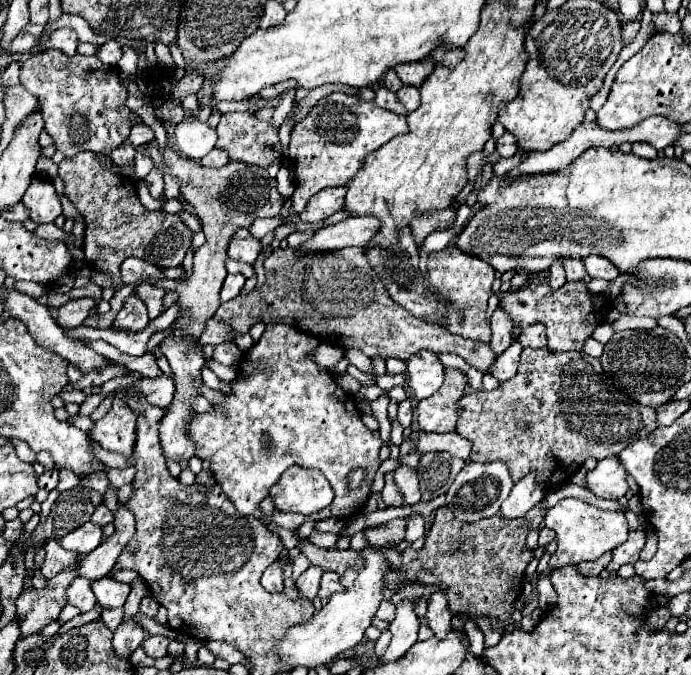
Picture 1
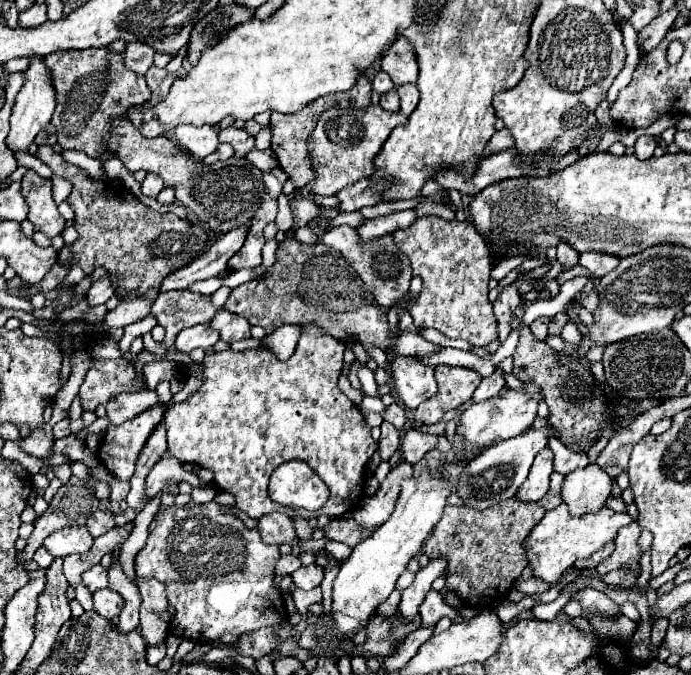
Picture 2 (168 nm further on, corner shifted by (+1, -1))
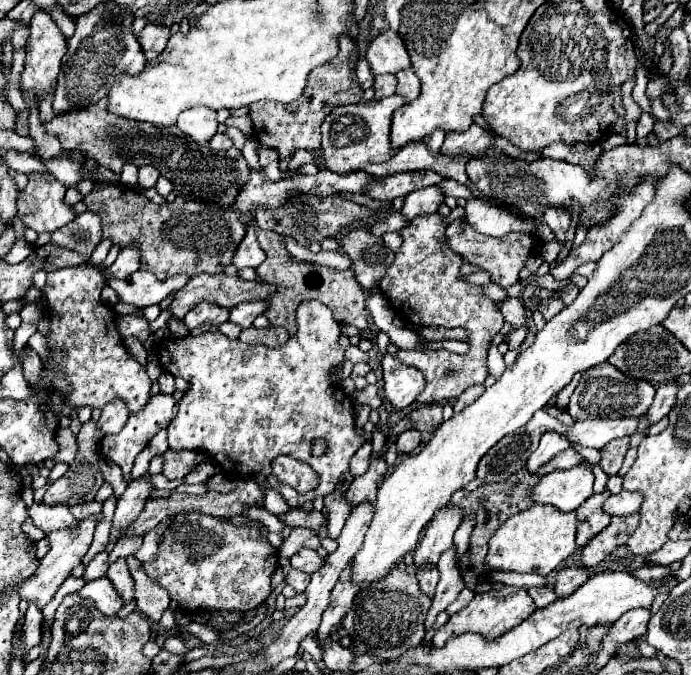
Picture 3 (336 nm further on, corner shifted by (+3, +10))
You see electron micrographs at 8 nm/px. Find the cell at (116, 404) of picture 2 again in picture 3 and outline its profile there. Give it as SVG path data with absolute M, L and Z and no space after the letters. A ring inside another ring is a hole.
M114 400L110 406L106 406L102 410L102 416L98 420L98 428L102 436L110 436L110 434L118 434L124 424L128 420L128 410L124 408L124 404L120 404L120 400Z

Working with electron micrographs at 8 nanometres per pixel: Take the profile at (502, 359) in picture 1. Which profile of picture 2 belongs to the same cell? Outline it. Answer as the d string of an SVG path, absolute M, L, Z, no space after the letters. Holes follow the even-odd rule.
M496 367L496 371L490 375L490 377L484 377L482 383L478 385L478 389L474 391L474 401L486 401L494 395L498 395L498 391L504 387L504 371L502 367Z

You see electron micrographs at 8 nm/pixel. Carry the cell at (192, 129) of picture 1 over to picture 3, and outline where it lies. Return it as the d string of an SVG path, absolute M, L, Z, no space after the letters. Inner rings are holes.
M196 106L190 110L184 110L176 122L176 126L190 136L194 142L208 142L216 130L218 130L218 120L216 120L216 112L204 106Z

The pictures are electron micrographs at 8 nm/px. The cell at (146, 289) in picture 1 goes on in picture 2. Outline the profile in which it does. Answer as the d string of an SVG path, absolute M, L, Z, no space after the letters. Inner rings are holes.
M176 289L176 291L160 291L152 315L156 317L158 325L166 329L166 337L162 345L172 347L176 335L192 325L198 323L208 323L218 307L214 307L208 297L192 293L188 289Z

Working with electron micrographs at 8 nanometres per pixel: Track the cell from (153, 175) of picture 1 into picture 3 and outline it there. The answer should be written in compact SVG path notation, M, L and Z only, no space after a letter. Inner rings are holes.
M142 166L142 168L140 168L140 176L138 176L138 184L140 184L142 188L152 188L152 186L156 184L158 176L160 176L160 172L156 172L156 168L152 168L152 166Z

